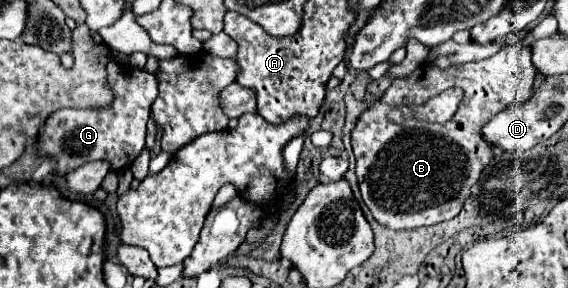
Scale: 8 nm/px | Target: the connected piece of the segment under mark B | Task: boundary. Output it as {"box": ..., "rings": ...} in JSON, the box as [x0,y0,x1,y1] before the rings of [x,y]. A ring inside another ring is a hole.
{"box":[352,45,538,229],"rings":[[[508,45],[494,57],[484,61],[450,65],[446,69],[440,69],[436,65],[420,65],[412,75],[394,79],[384,97],[374,101],[374,105],[360,115],[356,127],[352,129],[352,149],[356,157],[358,185],[362,199],[372,211],[374,219],[390,229],[418,229],[456,217],[462,211],[464,201],[470,197],[470,187],[480,179],[484,167],[492,161],[492,145],[484,143],[484,135],[480,135],[484,123],[488,123],[496,113],[510,107],[512,103],[520,103],[532,97],[536,73],[538,71],[534,69],[530,49]],[[452,87],[460,87],[464,91],[464,97],[458,105],[456,115],[448,123],[428,123],[416,117],[410,117],[404,123],[392,123],[388,119],[390,109],[424,105],[428,99],[432,99],[432,95],[440,95],[440,91]]]}

